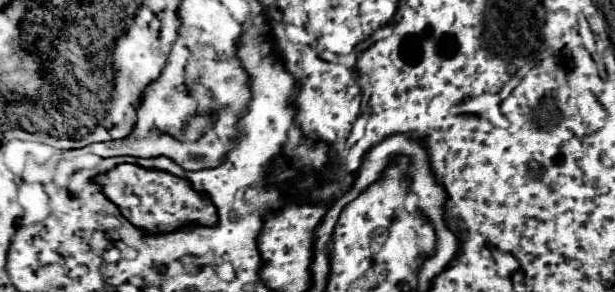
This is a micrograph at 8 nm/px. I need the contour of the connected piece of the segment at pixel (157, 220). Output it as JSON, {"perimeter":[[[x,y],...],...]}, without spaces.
{"perimeter":[[[121,164],[115,170],[97,176],[97,182],[103,186],[103,194],[121,208],[121,214],[131,220],[135,226],[149,232],[169,232],[183,224],[215,224],[217,214],[207,196],[193,192],[187,180],[175,178],[167,172],[155,169],[139,168],[133,164]]]}

